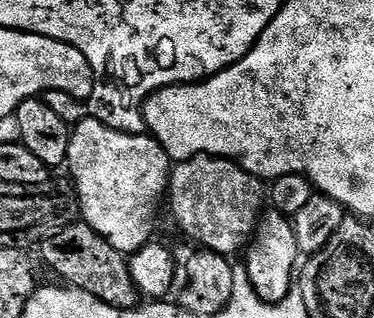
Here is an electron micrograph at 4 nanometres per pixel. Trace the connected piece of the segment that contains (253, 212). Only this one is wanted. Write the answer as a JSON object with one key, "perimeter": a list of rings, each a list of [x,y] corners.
{"perimeter":[[[195,156],[179,161],[173,167],[170,177],[170,204],[184,227],[184,232],[201,249],[217,252],[219,256],[235,257],[235,252],[243,253],[253,241],[257,224],[266,211],[266,184],[259,176],[250,174],[225,156]]]}

